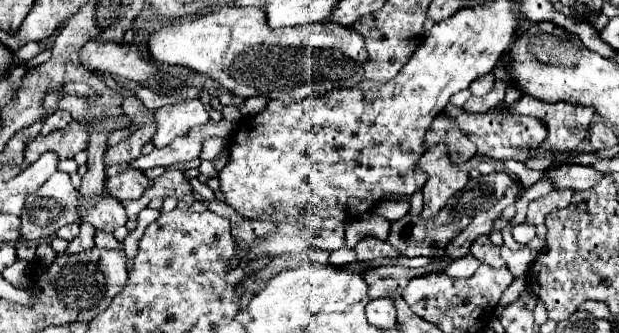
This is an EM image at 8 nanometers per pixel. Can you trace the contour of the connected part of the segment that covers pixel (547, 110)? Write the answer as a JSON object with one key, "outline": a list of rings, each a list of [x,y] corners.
{"outline":[[[523,95],[521,101],[515,103],[513,111],[523,115],[533,115],[547,123],[547,129],[549,129],[549,137],[545,141],[547,145],[535,151],[533,157],[541,157],[549,151],[553,151],[555,155],[565,151],[575,151],[575,147],[587,137],[595,117],[595,109],[591,107],[579,107],[579,105],[561,107],[561,103],[547,105],[527,95]]]}

